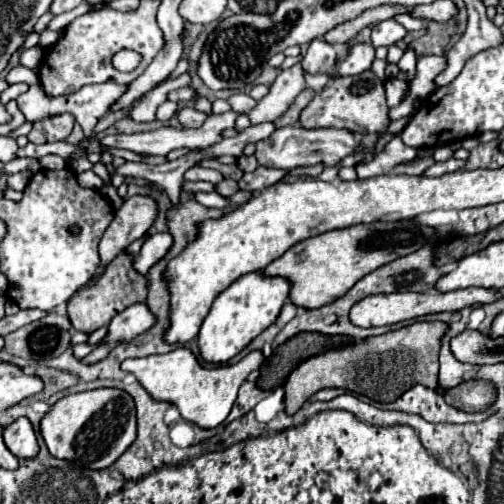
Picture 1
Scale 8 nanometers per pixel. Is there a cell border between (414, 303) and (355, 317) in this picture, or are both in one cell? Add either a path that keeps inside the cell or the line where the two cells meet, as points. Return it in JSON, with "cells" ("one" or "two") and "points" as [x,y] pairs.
{"cells":"one","points":[[384,310]]}

